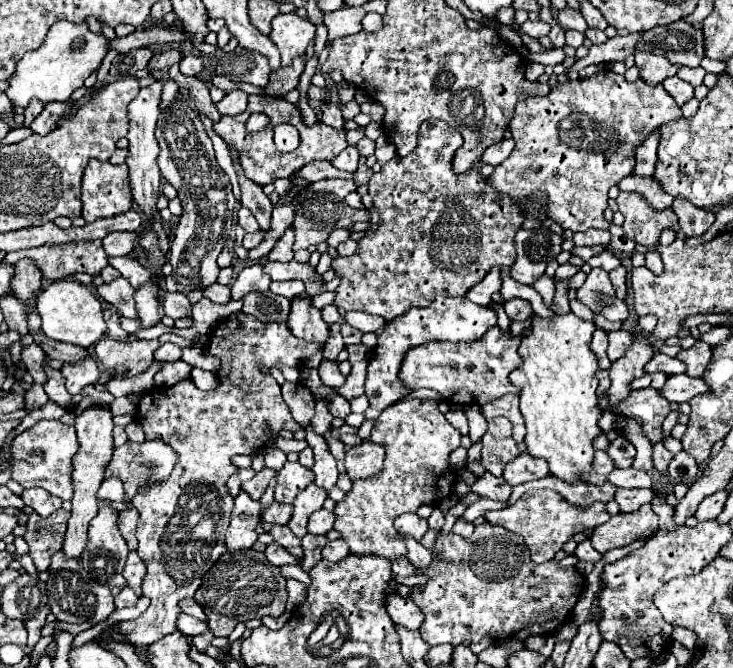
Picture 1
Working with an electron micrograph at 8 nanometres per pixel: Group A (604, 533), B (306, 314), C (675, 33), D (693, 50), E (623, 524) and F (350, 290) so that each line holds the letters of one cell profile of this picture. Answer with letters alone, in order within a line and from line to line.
A E
B
C D
F

